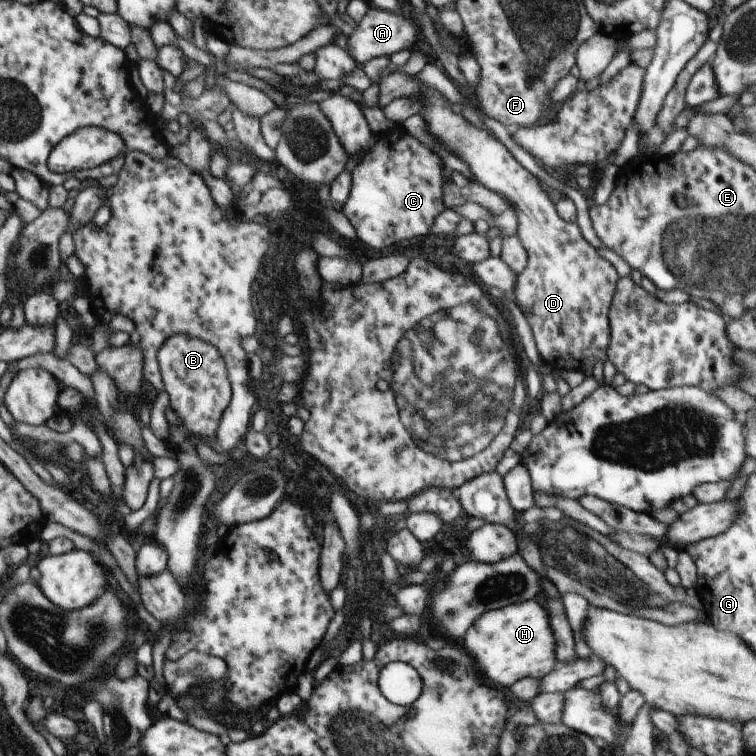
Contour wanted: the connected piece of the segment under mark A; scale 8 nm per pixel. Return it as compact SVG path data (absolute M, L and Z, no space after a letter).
M369 5L368 12L366 12L361 21L354 26L354 32L352 32L351 36L348 36L347 52L351 58L354 58L355 62L358 62L360 67L373 61L374 58L382 56L390 57L391 54L400 50L412 50L412 46L415 42L420 43L422 46L424 45L421 40L422 37L417 22L410 19L407 20L400 14L382 11L374 5Z

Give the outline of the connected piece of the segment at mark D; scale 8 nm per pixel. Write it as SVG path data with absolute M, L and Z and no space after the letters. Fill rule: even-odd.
M400 71L381 76L379 83L379 106L386 107L397 99L414 98L421 105L421 117L426 123L429 134L441 140L441 144L455 157L457 156L472 173L472 177L491 192L503 197L516 212L517 238L527 255L527 266L515 276L514 298L518 308L526 317L532 329L538 354L545 366L553 371L581 371L586 377L592 376L597 361L607 361L606 350L612 333L609 328L609 314L616 297L617 283L620 281L617 271L608 260L600 257L595 248L584 240L576 223L564 221L557 214L556 205L550 200L546 190L526 168L523 168L507 150L504 143L482 128L476 128L468 122L461 112L456 112L449 101L434 88L422 84L417 75L406 75Z

